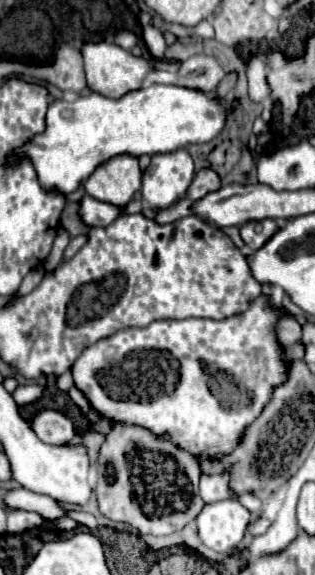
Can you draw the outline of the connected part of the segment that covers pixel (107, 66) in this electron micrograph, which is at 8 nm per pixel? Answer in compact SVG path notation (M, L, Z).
M85 43L79 47L79 53L83 55L83 65L85 65L85 77L87 77L87 87L95 93L101 93L111 99L123 97L127 91L139 89L141 81L147 77L151 71L151 65L143 57L135 57L129 51L121 49L115 43Z

